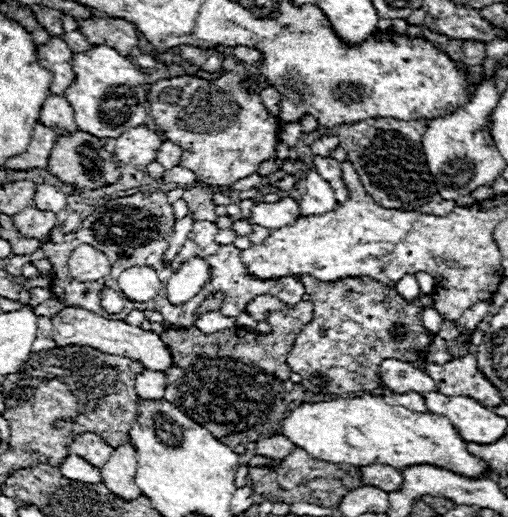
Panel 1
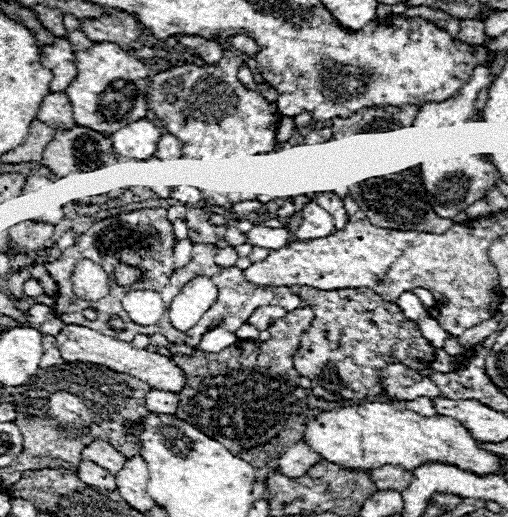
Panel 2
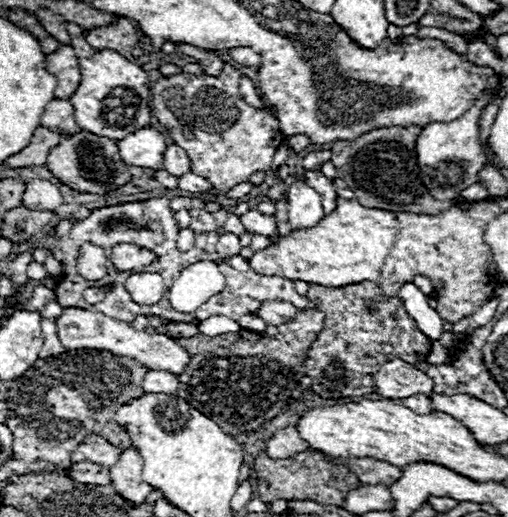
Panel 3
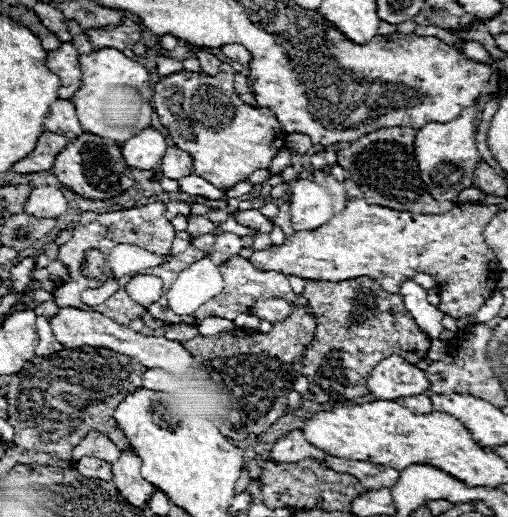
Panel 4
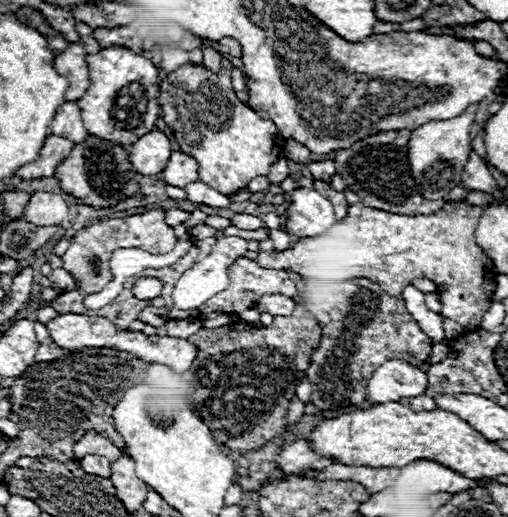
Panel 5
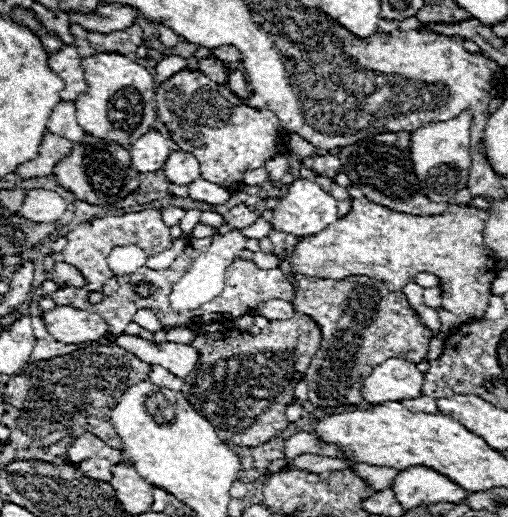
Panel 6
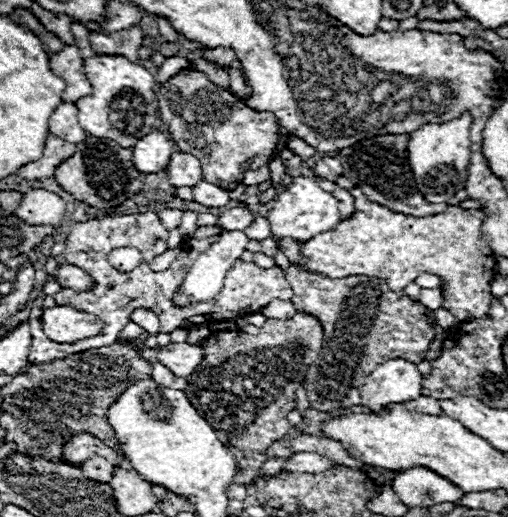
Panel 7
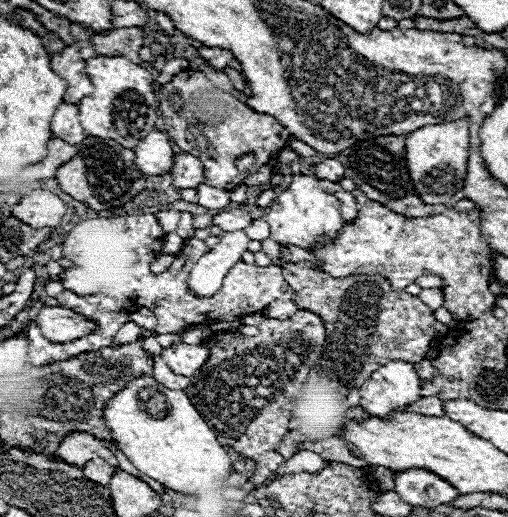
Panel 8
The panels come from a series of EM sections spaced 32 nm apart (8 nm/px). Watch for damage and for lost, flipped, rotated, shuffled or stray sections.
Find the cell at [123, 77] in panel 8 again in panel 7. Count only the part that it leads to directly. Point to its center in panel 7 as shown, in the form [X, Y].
[123, 107]

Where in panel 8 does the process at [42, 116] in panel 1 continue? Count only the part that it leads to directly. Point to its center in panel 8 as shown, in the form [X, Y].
[66, 123]

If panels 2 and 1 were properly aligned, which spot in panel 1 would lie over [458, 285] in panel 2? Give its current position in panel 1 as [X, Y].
[459, 265]

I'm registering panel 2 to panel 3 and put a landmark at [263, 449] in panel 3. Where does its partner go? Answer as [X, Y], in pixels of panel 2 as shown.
[277, 468]

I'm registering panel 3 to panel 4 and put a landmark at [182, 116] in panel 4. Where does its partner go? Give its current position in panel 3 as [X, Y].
[184, 117]

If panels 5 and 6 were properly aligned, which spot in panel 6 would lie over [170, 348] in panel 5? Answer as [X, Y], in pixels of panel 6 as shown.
[168, 352]

